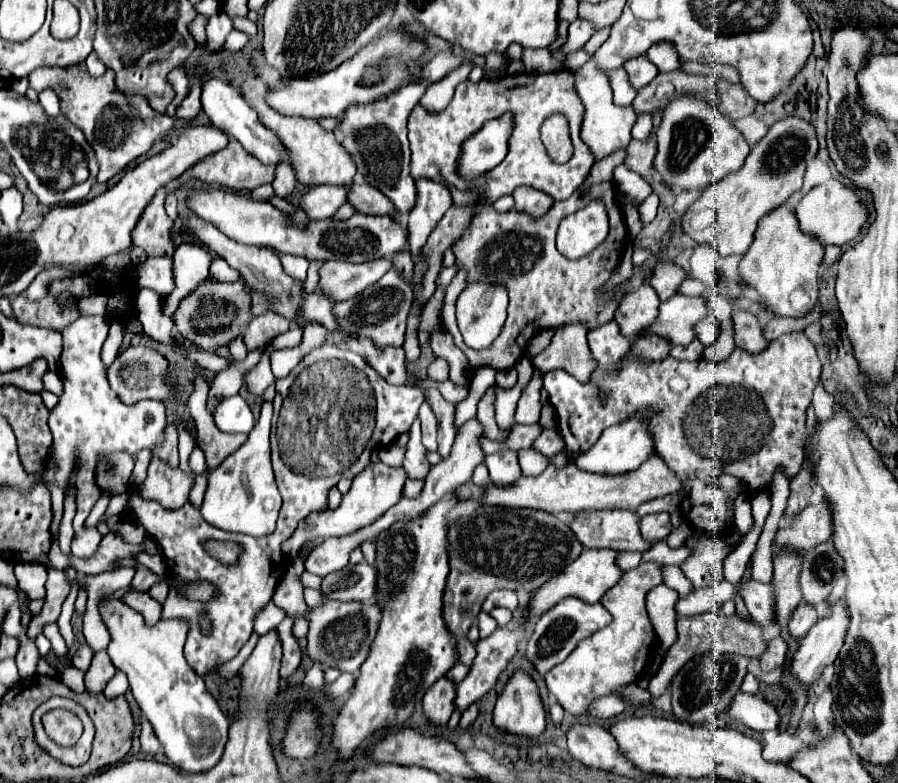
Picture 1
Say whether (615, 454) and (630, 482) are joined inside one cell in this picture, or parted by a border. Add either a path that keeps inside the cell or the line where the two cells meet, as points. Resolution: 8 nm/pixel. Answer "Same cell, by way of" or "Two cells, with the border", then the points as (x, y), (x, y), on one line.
Two cells, with the border (572, 462), (581, 471), (617, 476), (637, 470), (654, 454)

